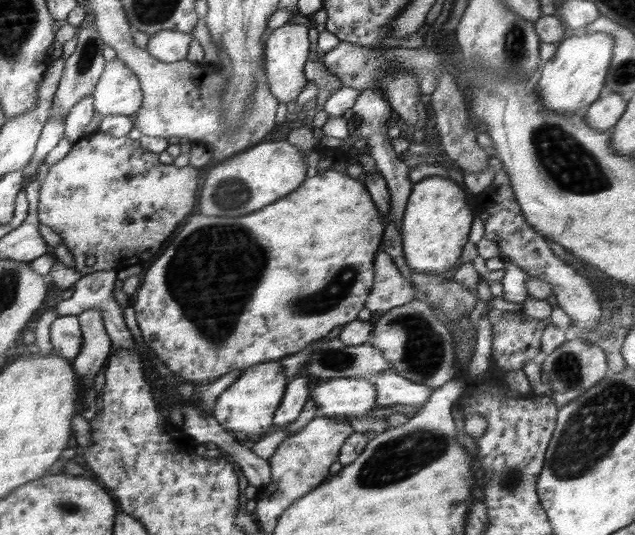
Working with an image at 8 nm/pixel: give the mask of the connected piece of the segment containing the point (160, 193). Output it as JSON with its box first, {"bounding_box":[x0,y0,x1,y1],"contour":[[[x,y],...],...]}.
{"bounding_box":[41,132,198,276],"contour":[[[95,132],[94,134],[84,138],[73,145],[71,151],[61,161],[50,166],[49,174],[44,182],[42,182],[41,192],[41,222],[42,225],[51,227],[64,241],[64,245],[68,246],[74,257],[76,257],[76,265],[78,272],[82,272],[85,276],[100,272],[102,270],[112,270],[116,273],[141,264],[142,260],[150,260],[154,258],[164,240],[172,236],[172,232],[178,228],[178,224],[192,212],[194,204],[196,204],[196,192],[198,192],[198,168],[194,166],[177,167],[174,164],[163,164],[158,160],[159,155],[142,148],[140,140],[133,140],[129,136],[113,137],[108,133]]]}

